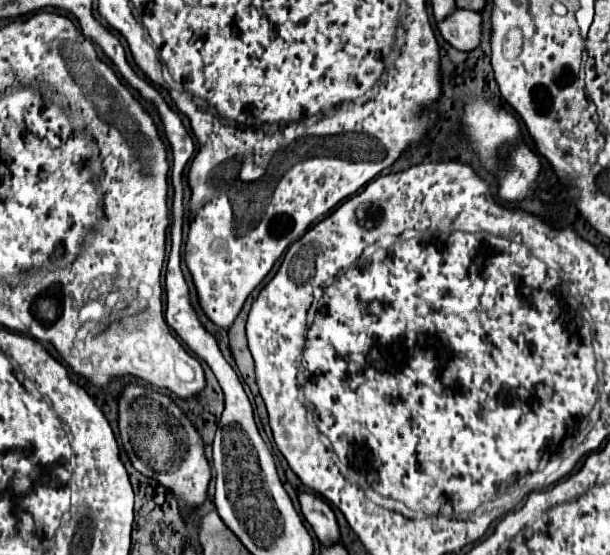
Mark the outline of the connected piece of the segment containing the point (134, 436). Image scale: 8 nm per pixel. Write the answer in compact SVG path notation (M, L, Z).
M127 385L119 397L119 431L133 467L169 487L179 499L181 511L205 501L211 469L203 455L203 441L169 395L143 385Z

